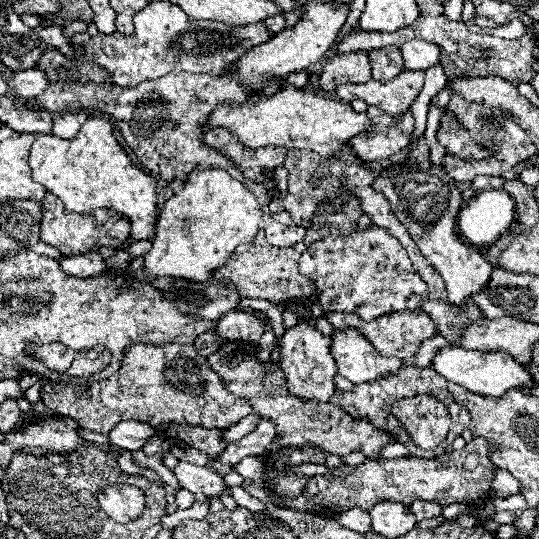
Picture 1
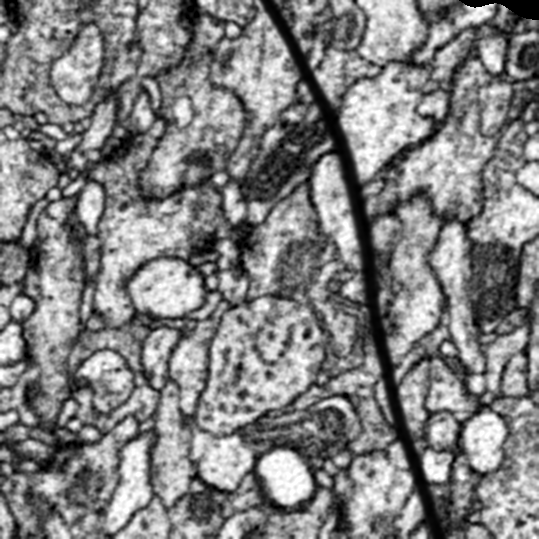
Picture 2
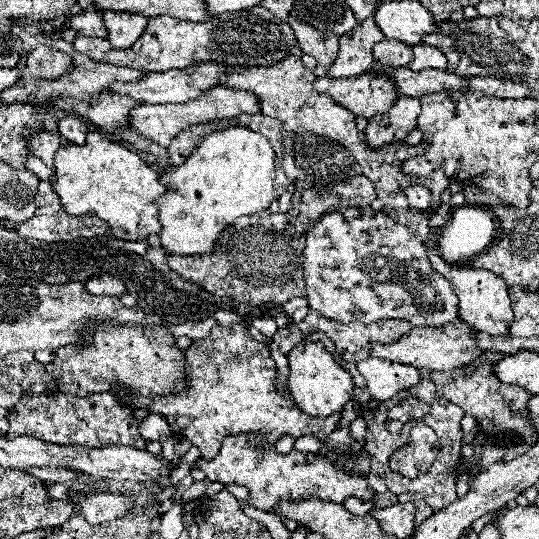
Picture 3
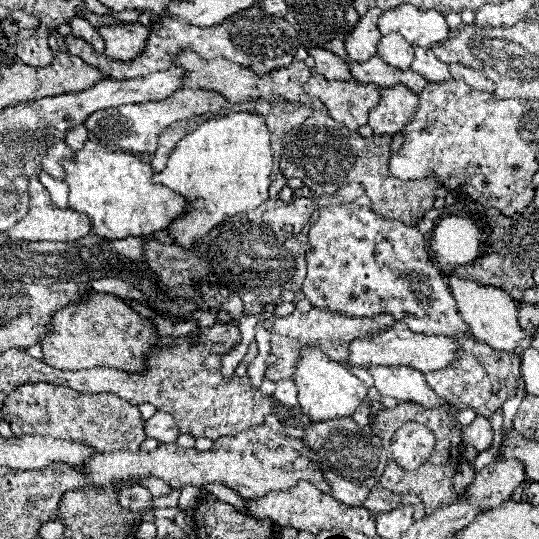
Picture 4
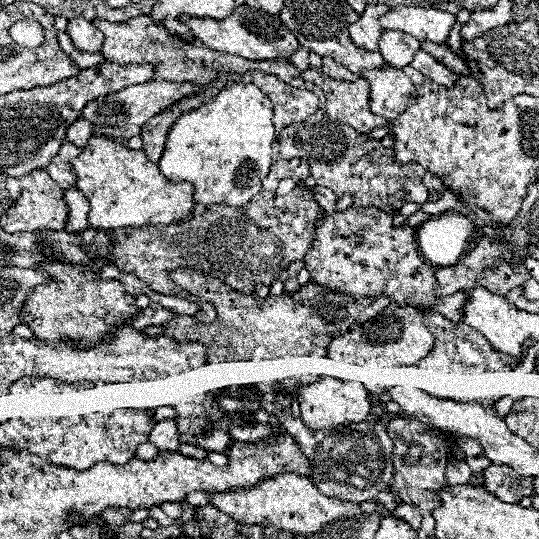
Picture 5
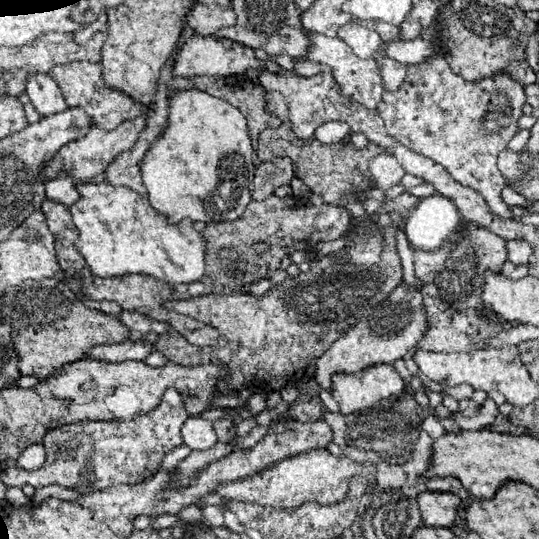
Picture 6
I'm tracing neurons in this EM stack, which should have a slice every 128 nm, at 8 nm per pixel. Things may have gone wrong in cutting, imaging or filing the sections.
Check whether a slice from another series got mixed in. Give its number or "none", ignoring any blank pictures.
none

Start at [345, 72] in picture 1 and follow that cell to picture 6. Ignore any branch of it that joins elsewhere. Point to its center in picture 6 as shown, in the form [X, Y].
[326, 16]

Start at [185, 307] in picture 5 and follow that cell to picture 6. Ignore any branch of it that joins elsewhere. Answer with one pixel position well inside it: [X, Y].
[138, 326]

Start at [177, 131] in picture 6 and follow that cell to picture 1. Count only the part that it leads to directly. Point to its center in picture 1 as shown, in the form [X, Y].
[199, 229]

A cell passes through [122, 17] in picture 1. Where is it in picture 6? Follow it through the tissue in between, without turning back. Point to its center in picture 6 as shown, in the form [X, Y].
[82, 83]

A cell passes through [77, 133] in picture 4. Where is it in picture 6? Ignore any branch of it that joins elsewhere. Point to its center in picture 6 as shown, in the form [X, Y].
[63, 190]

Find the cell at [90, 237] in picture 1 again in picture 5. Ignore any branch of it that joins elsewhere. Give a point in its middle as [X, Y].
[42, 205]

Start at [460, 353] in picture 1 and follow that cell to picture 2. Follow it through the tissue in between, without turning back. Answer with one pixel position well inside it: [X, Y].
[134, 492]

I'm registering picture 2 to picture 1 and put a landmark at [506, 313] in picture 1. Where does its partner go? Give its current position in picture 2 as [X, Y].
[191, 492]

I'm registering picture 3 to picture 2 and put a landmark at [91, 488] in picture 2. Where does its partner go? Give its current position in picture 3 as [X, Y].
[520, 411]

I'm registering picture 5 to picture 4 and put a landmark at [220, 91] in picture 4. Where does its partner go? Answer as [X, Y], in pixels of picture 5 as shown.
[220, 79]

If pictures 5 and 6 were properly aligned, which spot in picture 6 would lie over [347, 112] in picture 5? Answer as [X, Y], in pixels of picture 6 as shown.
[318, 108]

